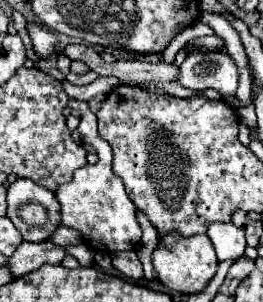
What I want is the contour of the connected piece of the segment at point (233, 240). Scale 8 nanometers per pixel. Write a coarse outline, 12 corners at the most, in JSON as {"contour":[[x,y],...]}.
{"contour":[[213,223],[207,235],[219,261],[245,251],[245,235],[233,223]]}

